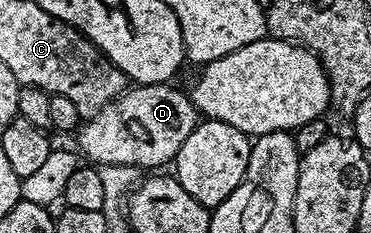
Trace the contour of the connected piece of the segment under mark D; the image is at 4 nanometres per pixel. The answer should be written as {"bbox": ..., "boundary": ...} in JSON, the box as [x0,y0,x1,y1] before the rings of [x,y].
{"bbox":[77,82,200,169],"boundary":[[[160,82],[158,84],[148,84],[148,85],[139,85],[133,86],[128,90],[125,90],[124,94],[120,97],[116,97],[115,100],[111,101],[110,104],[107,104],[106,107],[102,109],[98,113],[98,115],[94,118],[89,118],[85,120],[79,131],[77,132],[78,135],[78,147],[77,150],[83,155],[83,153],[87,156],[85,157],[89,162],[99,166],[106,166],[106,165],[133,165],[137,169],[143,169],[143,167],[160,167],[166,163],[171,164],[181,149],[182,144],[190,137],[193,131],[196,129],[200,122],[200,113],[196,109],[195,105],[190,99],[190,96],[187,92],[183,93],[176,89],[175,84],[169,82]]]}

